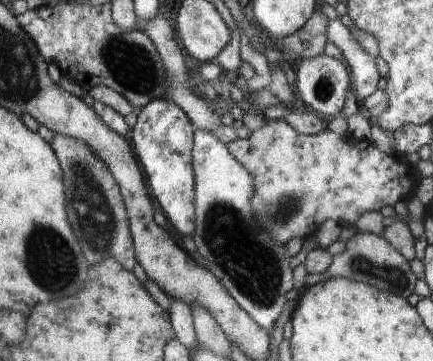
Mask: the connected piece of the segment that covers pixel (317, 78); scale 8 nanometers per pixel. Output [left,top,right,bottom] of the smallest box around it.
[296,53,353,119]

